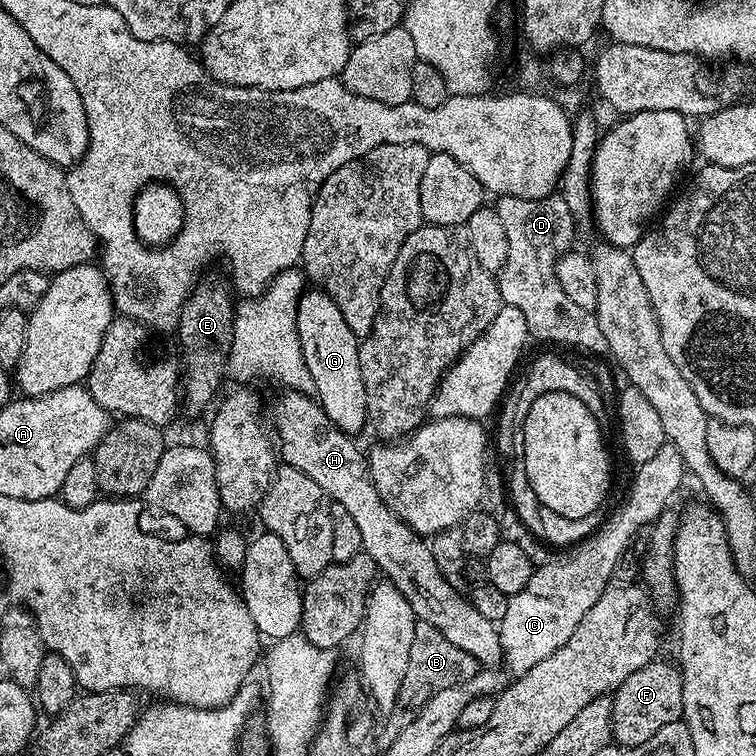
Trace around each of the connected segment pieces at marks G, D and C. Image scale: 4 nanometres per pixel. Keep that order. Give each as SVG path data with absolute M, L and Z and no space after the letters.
M305 291L298 302L296 325L299 328L302 354L306 358L306 370L314 378L315 399L320 401L326 418L338 426L338 430L357 434L369 423L366 406L366 386L362 386L362 366L360 365L360 340L346 326L342 310L324 292Z
M560 194L543 197L541 200L501 196L494 204L502 226L506 226L506 239L510 251L506 254L506 266L498 274L501 301L514 310L522 310L526 318L529 337L535 340L553 340L568 348L581 348L584 352L607 353L605 335L596 321L595 312L582 310L562 290L556 273L556 262L573 247L578 223Z
M665 442L662 450L650 458L650 462L635 469L636 477L632 480L632 489L616 517L599 527L586 540L579 542L573 556L558 558L552 565L537 567L530 582L518 594L508 597L506 614L498 622L500 641L504 658L503 667L512 671L513 677L526 674L530 666L538 666L542 658L550 658L558 646L566 646L570 634L586 618L586 610L598 602L598 598L610 586L616 571L628 548L643 533L648 525L673 503L672 495L680 488L686 477L683 456L675 446Z

